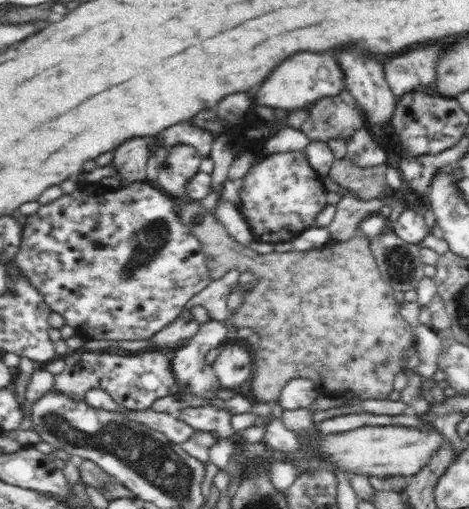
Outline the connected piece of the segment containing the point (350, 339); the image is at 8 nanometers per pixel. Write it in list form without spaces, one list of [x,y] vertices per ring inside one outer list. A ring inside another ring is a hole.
[[[184,200],[176,205],[176,210],[181,222],[190,228],[201,243],[212,281],[222,278],[232,268],[240,273],[254,271],[256,284],[243,295],[242,303],[232,318],[234,328],[248,328],[259,336],[254,352],[254,378],[250,393],[254,401],[277,400],[282,388],[294,378],[314,380],[317,390],[326,395],[355,392],[362,401],[369,398],[386,400],[390,396],[390,392],[394,390],[394,378],[403,370],[404,350],[408,350],[413,344],[413,333],[410,324],[400,315],[393,288],[382,278],[374,254],[370,251],[372,238],[364,236],[359,228],[357,236],[347,242],[332,242],[321,249],[308,251],[293,250],[283,254],[273,251],[261,255],[231,238],[225,227],[200,202]],[[266,274],[274,274],[276,280],[264,278]],[[338,340],[344,340],[344,348],[348,346],[348,352],[342,354],[348,354],[346,358],[352,364],[342,364],[342,360],[338,362],[338,358],[334,358],[328,350],[332,348],[332,344],[338,344]],[[324,356],[334,364],[324,366]]]

